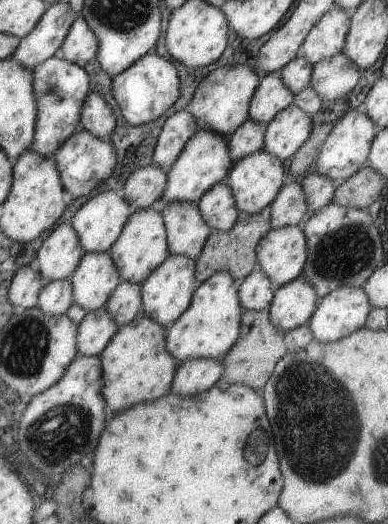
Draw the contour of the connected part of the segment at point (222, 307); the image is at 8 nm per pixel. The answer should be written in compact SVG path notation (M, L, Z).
M226 271L211 274L194 289L188 308L174 322L166 326L165 345L168 352L177 362L195 358L220 361L238 338L241 312L237 280Z

